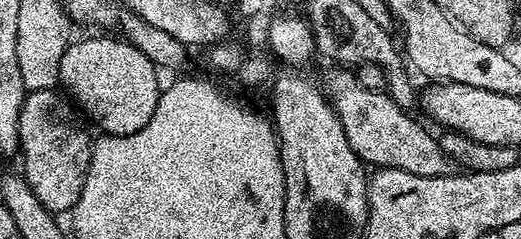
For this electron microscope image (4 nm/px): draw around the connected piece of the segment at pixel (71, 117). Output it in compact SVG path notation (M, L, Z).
M59 90L30 91L24 96L18 152L19 158L24 158L22 176L34 196L50 212L71 212L82 193L94 142L83 121L77 108Z

